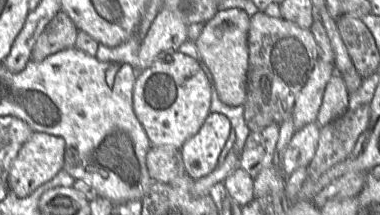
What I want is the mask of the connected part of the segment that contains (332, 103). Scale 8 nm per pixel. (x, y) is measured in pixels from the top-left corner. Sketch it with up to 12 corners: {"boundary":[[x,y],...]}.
{"boundary":[[335,70],[317,123],[327,125],[349,109],[349,92]]}

